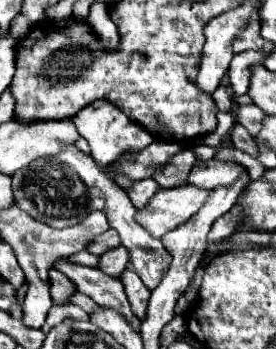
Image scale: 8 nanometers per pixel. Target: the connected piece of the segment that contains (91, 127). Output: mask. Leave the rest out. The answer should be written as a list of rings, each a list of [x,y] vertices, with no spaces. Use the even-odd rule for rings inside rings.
[[[94,101],[94,103],[90,103],[78,115],[74,115],[72,121],[78,127],[78,133],[88,141],[92,159],[102,169],[106,165],[114,163],[122,155],[122,151],[126,151],[126,147],[138,147],[138,151],[142,151],[144,147],[148,147],[154,141],[154,137],[144,127],[138,127],[130,119],[126,119],[122,109],[118,109],[110,101]]]

